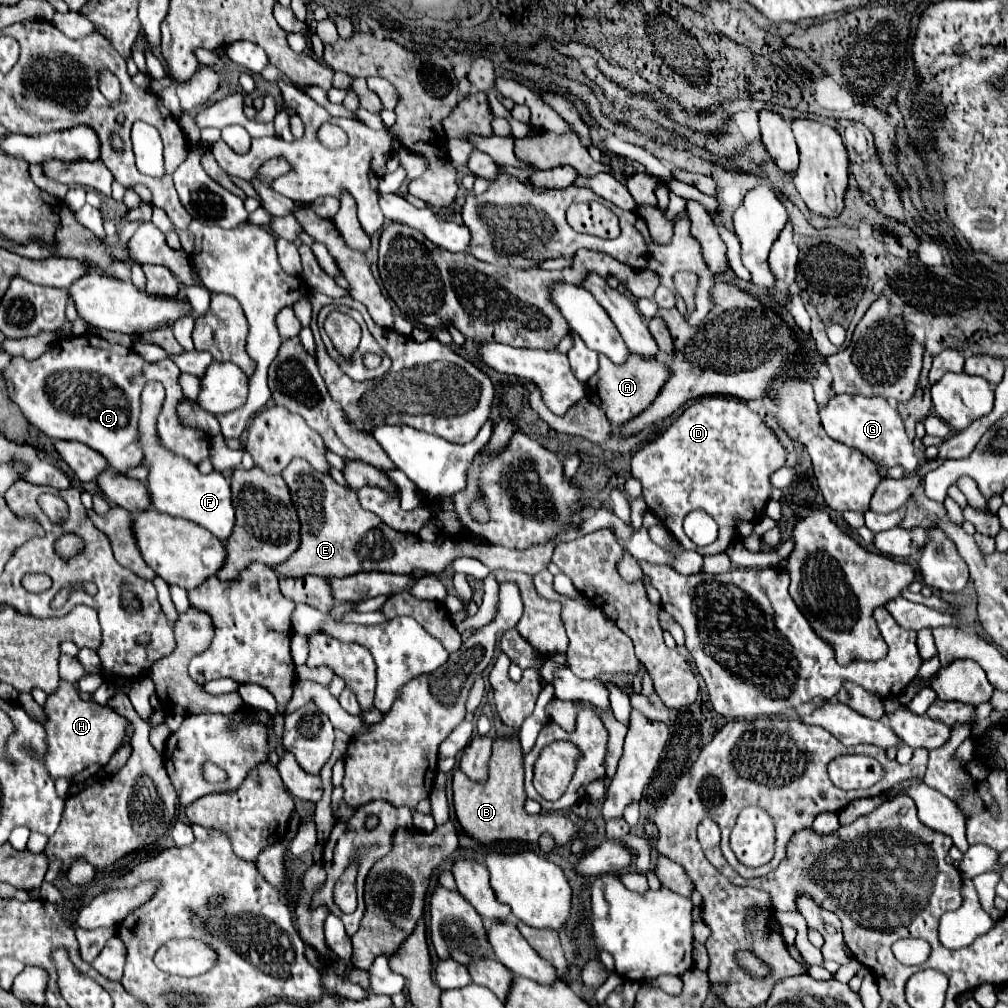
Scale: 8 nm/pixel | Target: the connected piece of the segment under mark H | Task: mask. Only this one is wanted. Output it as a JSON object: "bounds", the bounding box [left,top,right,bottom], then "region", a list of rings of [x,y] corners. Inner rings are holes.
{"bounds":[45,681,129,783],"region":[[[61,681],[59,689],[47,697],[45,703],[45,731],[49,751],[45,757],[49,775],[53,779],[67,777],[71,783],[81,783],[83,775],[95,775],[99,767],[105,767],[113,753],[123,745],[129,719],[117,715],[107,705],[97,705],[91,701],[81,701],[77,689],[69,681]]]}

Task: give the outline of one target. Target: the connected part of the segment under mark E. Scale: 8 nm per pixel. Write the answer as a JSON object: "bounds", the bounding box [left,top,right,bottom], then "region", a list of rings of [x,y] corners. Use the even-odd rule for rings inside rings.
{"bounds":[275,459,633,577],"region":[[[295,459],[283,473],[283,479],[293,495],[293,505],[297,507],[297,515],[301,519],[301,547],[287,559],[285,563],[279,563],[275,571],[285,577],[305,577],[305,575],[317,575],[317,577],[349,577],[361,571],[389,571],[389,573],[411,573],[411,571],[425,571],[427,575],[437,575],[445,571],[451,561],[459,557],[475,557],[481,563],[485,563],[491,571],[493,569],[507,569],[507,571],[525,571],[531,575],[537,575],[539,571],[547,569],[551,563],[553,549],[561,541],[573,541],[581,535],[593,533],[601,527],[613,527],[619,541],[629,541],[633,529],[625,525],[619,517],[605,509],[597,509],[591,517],[585,517],[577,523],[577,527],[569,527],[563,533],[551,537],[545,543],[531,545],[527,549],[505,549],[497,545],[473,545],[465,539],[453,539],[447,537],[441,545],[439,543],[427,543],[419,539],[417,535],[403,535],[399,531],[393,531],[391,527],[385,527],[377,515],[371,511],[365,511],[357,503],[357,491],[349,491],[341,485],[337,485],[329,475],[323,475],[315,471],[305,459]],[[345,493],[349,497],[351,505],[345,505]]]}

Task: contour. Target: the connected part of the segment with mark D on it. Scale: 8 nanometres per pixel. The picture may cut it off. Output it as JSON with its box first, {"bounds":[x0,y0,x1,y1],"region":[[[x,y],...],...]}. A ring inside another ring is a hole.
{"bounds":[631,397,785,555],"region":[[[703,397],[691,403],[685,413],[655,441],[639,449],[631,459],[631,475],[643,485],[643,499],[649,511],[671,531],[671,535],[691,551],[701,555],[723,553],[737,539],[737,519],[755,521],[763,515],[765,503],[771,493],[769,475],[783,467],[785,449],[771,429],[767,429],[759,415],[749,411],[745,401],[727,401],[721,397]],[[695,509],[705,509],[719,525],[719,537],[707,547],[691,545],[691,539],[683,531],[683,519]]]}

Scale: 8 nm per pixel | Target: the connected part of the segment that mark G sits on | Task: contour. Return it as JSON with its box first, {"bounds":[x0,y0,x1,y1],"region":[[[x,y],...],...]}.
{"bounds":[819,395,919,475],"region":[[[833,395],[827,405],[819,407],[819,415],[821,415],[821,425],[823,425],[823,429],[827,431],[829,437],[833,437],[835,441],[845,443],[847,447],[859,449],[863,455],[867,455],[879,467],[901,465],[905,469],[905,473],[909,473],[909,475],[913,471],[917,471],[919,457],[915,455],[915,447],[913,447],[913,443],[909,441],[909,437],[905,433],[899,411],[889,401],[885,401],[881,397],[863,397],[863,395]]]}

